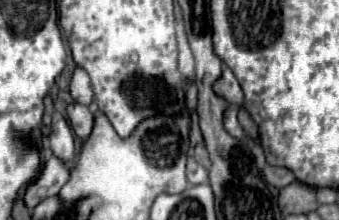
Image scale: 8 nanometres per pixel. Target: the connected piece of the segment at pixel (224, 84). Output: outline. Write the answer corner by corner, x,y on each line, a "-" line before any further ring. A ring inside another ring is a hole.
224,68
222,70
222,76
216,80
214,84
214,92
218,96
222,96
228,104
234,104
234,106
240,106
244,102
244,94
242,94
242,88
238,86
238,80
234,78
232,70
230,68

